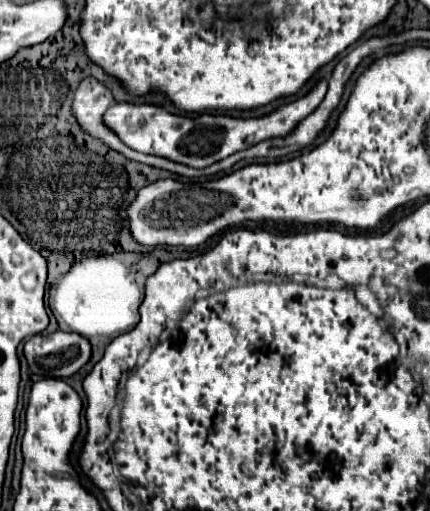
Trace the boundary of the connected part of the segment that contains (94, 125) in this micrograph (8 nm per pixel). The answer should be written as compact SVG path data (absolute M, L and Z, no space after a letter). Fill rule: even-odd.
M89 76L79 84L75 92L73 114L83 130L87 130L95 138L101 138L109 148L117 152L135 152L127 144L121 144L121 138L115 136L115 132L103 122L103 114L113 102L113 92L107 86L103 86L97 78Z

